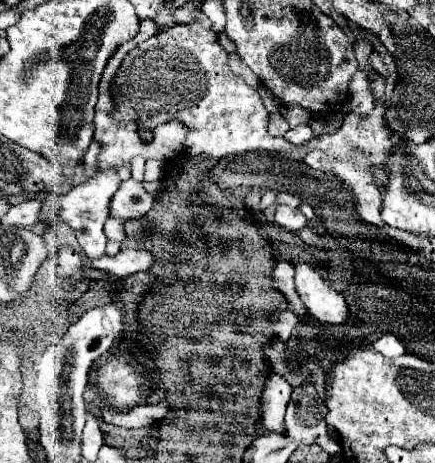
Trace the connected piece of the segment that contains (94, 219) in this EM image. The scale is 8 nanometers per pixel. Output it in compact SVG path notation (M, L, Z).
M99 170L91 180L87 180L85 184L73 186L67 194L61 194L61 196L55 196L55 198L49 198L49 200L45 198L39 220L45 226L55 224L55 222L69 224L73 228L73 232L77 234L77 240L79 240L85 256L87 258L99 258L101 254L105 254L105 244L107 244L107 238L103 234L103 224L109 218L107 206L111 202L111 196L119 188L119 184L121 184L121 180L115 174L115 170L105 170L105 172Z

